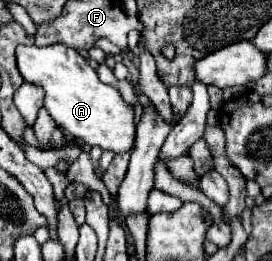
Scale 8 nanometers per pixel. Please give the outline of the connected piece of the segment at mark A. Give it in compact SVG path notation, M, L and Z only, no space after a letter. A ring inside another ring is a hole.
M65 44L53 46L17 46L17 68L25 82L45 90L45 108L57 126L85 144L113 150L115 154L131 148L135 138L135 122L131 106L121 98L119 90L103 84L89 62Z

